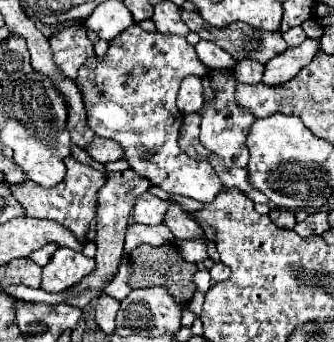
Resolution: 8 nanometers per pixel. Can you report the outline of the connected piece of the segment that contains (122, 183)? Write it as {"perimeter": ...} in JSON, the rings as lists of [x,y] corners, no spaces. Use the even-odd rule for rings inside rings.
{"perimeter":[[[126,169],[122,173],[110,173],[108,175],[108,181],[106,185],[98,191],[98,211],[96,211],[96,245],[98,245],[98,251],[96,251],[96,269],[84,277],[80,283],[76,283],[74,287],[68,289],[68,293],[72,295],[78,295],[80,291],[104,291],[110,281],[114,279],[116,271],[118,271],[118,265],[120,265],[120,257],[122,257],[122,249],[124,249],[124,235],[126,235],[126,227],[128,227],[128,215],[134,207],[134,201],[150,191],[150,181],[146,181],[144,177],[138,177],[132,169]]]}

